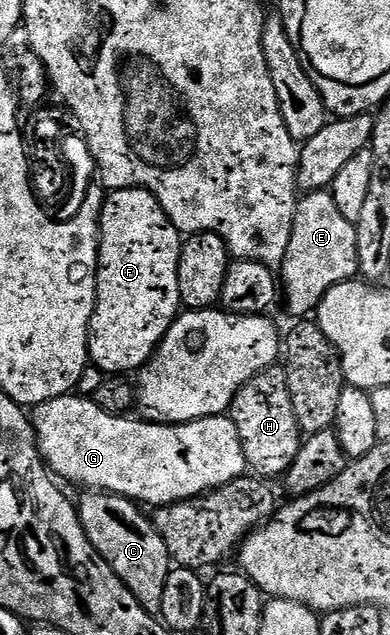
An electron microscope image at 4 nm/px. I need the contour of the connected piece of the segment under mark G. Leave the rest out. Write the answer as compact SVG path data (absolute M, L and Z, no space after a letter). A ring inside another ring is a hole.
M76 395L59 396L50 402L42 402L30 412L40 456L49 473L55 474L61 481L81 484L84 490L113 492L116 496L126 496L144 506L159 506L189 500L191 496L203 496L205 492L221 488L223 484L245 475L242 442L234 422L227 415L202 418L189 424L154 424L143 418L127 420L127 415L109 412L107 407L101 405L99 408L92 401L95 399Z

